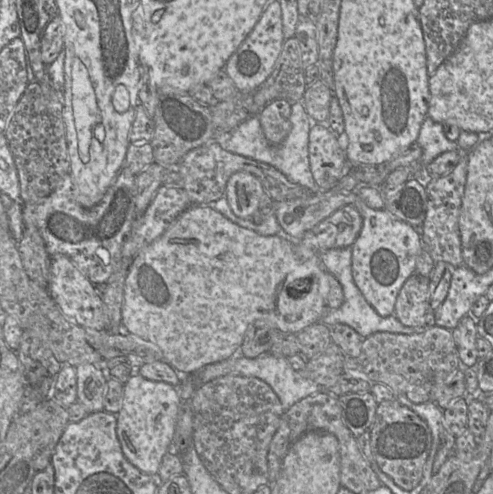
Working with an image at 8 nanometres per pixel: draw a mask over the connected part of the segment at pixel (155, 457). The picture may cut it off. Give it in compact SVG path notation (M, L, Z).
M140 374L124 383L122 407L117 416L117 437L127 460L141 472L157 476L162 459L171 451L181 403L176 387L161 381L151 381Z

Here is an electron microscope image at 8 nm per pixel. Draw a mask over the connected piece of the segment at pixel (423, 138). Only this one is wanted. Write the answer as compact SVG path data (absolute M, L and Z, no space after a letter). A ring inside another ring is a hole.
M426 117L421 125L416 143L423 150L421 164L430 164L437 156L447 152L458 150L457 141L450 141L444 134L443 125Z

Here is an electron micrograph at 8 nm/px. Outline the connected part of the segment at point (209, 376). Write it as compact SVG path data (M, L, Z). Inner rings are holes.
M263 353L256 358L246 358L237 354L224 361L206 365L189 376L195 379L195 385L202 385L226 375L256 377L266 382L272 388L274 393L278 396L282 408L286 411L300 400L323 390L312 380L304 378L300 371L294 370L287 358L288 357L276 357L270 353Z

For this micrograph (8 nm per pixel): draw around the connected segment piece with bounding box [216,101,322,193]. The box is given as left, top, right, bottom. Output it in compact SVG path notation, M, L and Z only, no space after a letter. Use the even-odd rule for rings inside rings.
M301 101L291 104L291 130L287 137L280 144L271 144L265 137L259 116L252 116L240 123L230 135L220 135L218 143L226 151L251 158L258 162L263 162L275 167L282 172L290 181L299 184L309 191L322 191L317 188L313 178L309 161L309 132L312 126L312 120L307 114Z

